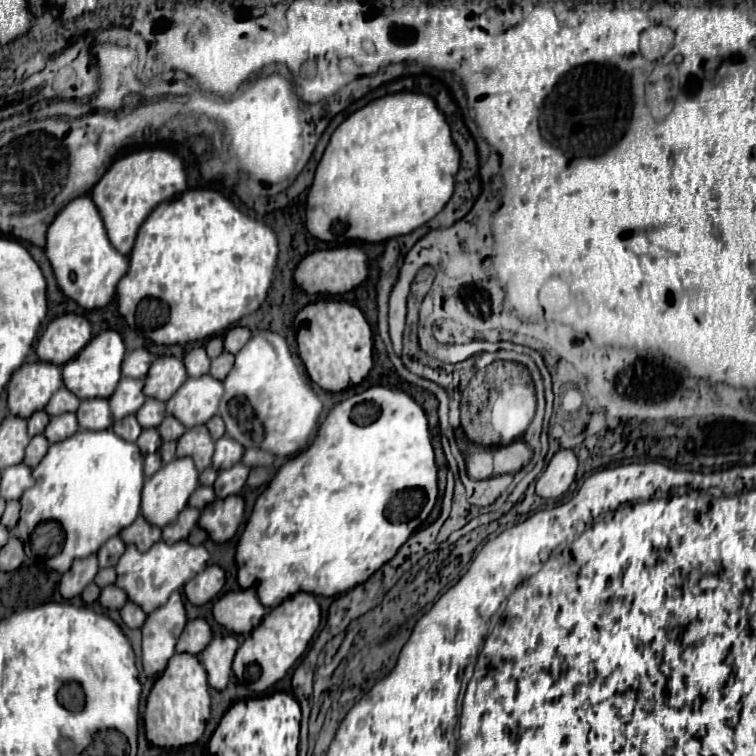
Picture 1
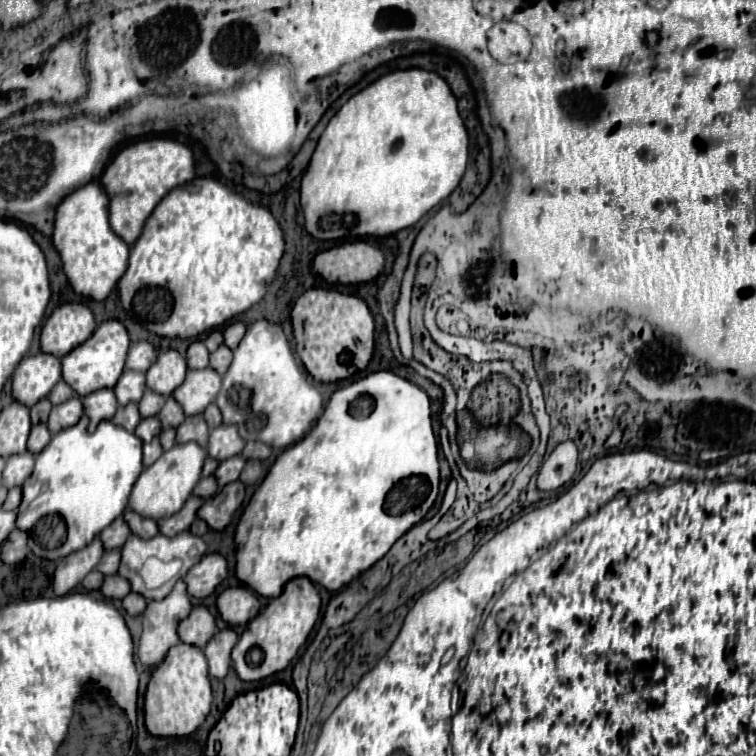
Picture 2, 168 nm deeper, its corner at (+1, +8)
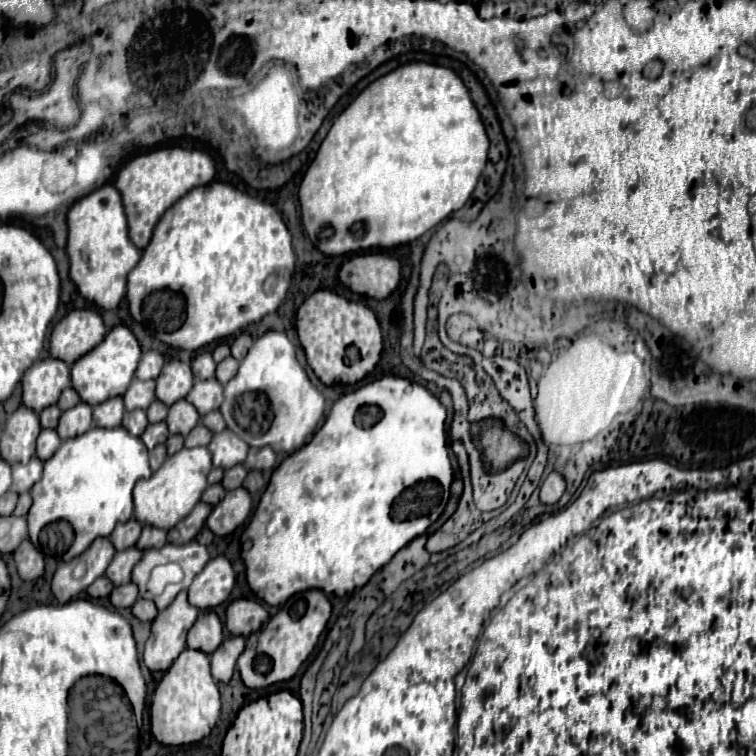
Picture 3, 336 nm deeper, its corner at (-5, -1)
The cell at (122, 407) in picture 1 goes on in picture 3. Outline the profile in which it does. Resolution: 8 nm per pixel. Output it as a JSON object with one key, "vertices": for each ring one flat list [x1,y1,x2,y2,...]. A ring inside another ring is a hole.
{"vertices":[[134,378,128,392,122,396,124,398,124,406,126,410,136,410,136,408,142,408,146,410,152,402,154,402,154,388,156,388,156,382,154,380,138,380]]}

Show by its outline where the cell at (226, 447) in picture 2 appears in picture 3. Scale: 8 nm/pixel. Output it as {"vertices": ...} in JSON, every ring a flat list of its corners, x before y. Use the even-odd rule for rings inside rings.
{"vertices":[[224,428,224,432,218,432,212,436,208,450,212,452,214,466,230,470,232,466,242,464,246,460,248,444,244,440,240,440,232,430]]}

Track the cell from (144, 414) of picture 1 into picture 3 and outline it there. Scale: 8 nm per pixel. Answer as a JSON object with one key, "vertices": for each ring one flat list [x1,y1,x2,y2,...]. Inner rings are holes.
{"vertices":[[154,400,148,408,148,420,150,422,162,422,162,420,166,420,166,416,168,416,168,406,160,400]]}

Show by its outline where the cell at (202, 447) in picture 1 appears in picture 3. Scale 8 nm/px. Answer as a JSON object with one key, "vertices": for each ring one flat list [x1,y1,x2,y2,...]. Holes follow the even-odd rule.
{"vertices":[[198,424,188,436,186,436,186,446,194,448,194,446,208,446,212,440,212,432,208,428,204,428,202,424]]}

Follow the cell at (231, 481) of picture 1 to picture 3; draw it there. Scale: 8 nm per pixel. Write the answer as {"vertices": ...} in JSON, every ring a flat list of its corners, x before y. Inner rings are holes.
{"vertices":[[238,464,238,466,234,466,234,468,230,468,230,470,226,470,226,472,224,472,222,486,224,486,226,490,240,488,240,486,242,486,242,482,244,482,244,478,246,478,246,474,248,474,248,470,246,470,242,464]]}

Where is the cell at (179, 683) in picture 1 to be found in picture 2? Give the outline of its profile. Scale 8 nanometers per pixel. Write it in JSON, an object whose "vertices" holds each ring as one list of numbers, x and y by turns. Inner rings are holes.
{"vertices":[[186,643,174,645,166,659,152,673,144,699,146,727,156,737,182,737,194,733,210,713,212,689,208,681,206,657,198,647]]}

